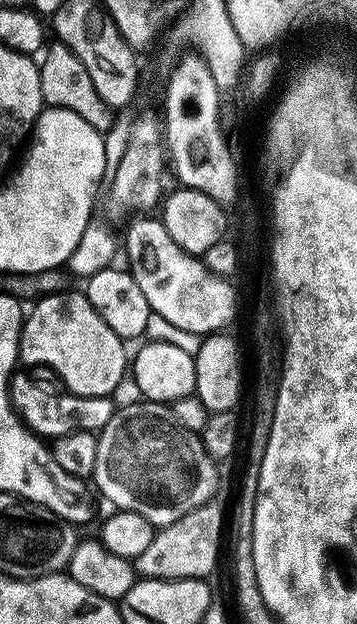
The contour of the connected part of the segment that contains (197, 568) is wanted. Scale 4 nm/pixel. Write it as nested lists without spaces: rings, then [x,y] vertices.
[[[212,498],[192,512],[185,513],[177,522],[156,531],[153,542],[137,557],[137,572],[140,577],[153,580],[198,580],[210,577],[210,572],[219,564],[219,547],[223,544],[223,508]]]

